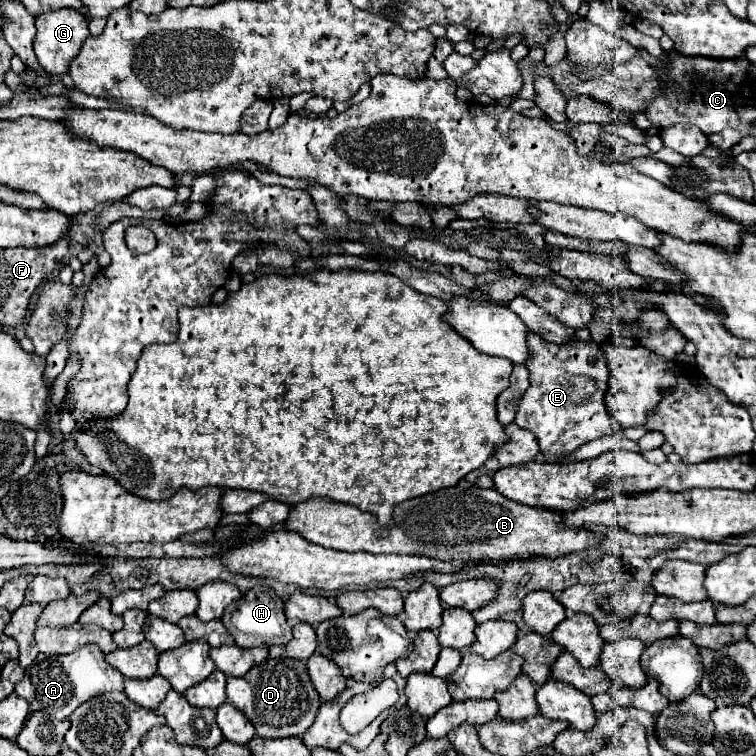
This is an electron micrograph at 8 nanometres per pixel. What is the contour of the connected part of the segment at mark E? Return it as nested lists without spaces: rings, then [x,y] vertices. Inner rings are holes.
[[[528,333],[528,345],[530,345],[530,353],[532,353],[532,357],[526,363],[528,371],[530,371],[530,387],[518,403],[516,425],[534,433],[544,461],[548,461],[548,463],[562,461],[564,457],[574,453],[584,443],[600,439],[604,435],[618,433],[620,425],[616,419],[612,419],[612,415],[608,413],[608,405],[606,405],[608,365],[606,365],[606,357],[604,357],[602,349],[598,347],[598,343],[576,339],[576,341],[572,341],[572,345],[552,345],[552,343],[544,341],[542,337]]]

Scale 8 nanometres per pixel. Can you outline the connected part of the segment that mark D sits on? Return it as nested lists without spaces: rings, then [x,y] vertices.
[[[268,657],[256,665],[246,677],[228,677],[228,701],[240,709],[256,729],[256,735],[268,739],[276,737],[302,737],[314,721],[314,713],[320,707],[320,697],[312,689],[306,663],[292,659]]]

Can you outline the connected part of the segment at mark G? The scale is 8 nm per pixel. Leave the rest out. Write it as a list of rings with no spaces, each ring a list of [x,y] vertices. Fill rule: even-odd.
[[[62,9],[60,13],[46,13],[44,17],[36,17],[36,29],[38,31],[34,39],[34,51],[36,51],[38,63],[50,75],[68,73],[72,59],[80,53],[84,41],[90,37],[86,17],[80,17],[80,13],[72,13],[72,9]]]

